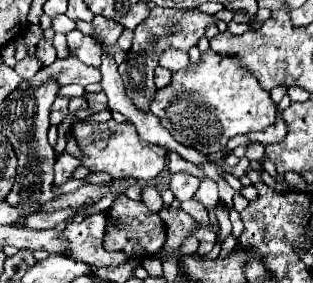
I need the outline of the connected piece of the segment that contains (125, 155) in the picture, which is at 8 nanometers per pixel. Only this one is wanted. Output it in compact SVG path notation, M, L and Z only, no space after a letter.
M113 119L105 123L73 123L71 125L75 133L75 141L81 147L81 151L87 155L87 161L83 161L85 167L91 171L105 171L113 177L133 177L137 181L151 181L157 177L165 167L165 151L163 147L143 143L135 131L135 125L125 121L117 123Z

